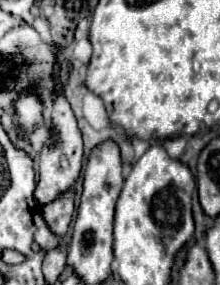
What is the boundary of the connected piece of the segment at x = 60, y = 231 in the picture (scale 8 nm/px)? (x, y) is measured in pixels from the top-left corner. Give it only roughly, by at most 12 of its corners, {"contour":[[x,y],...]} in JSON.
{"contour":[[73,195],[43,205],[43,219],[65,237],[73,217]]}

